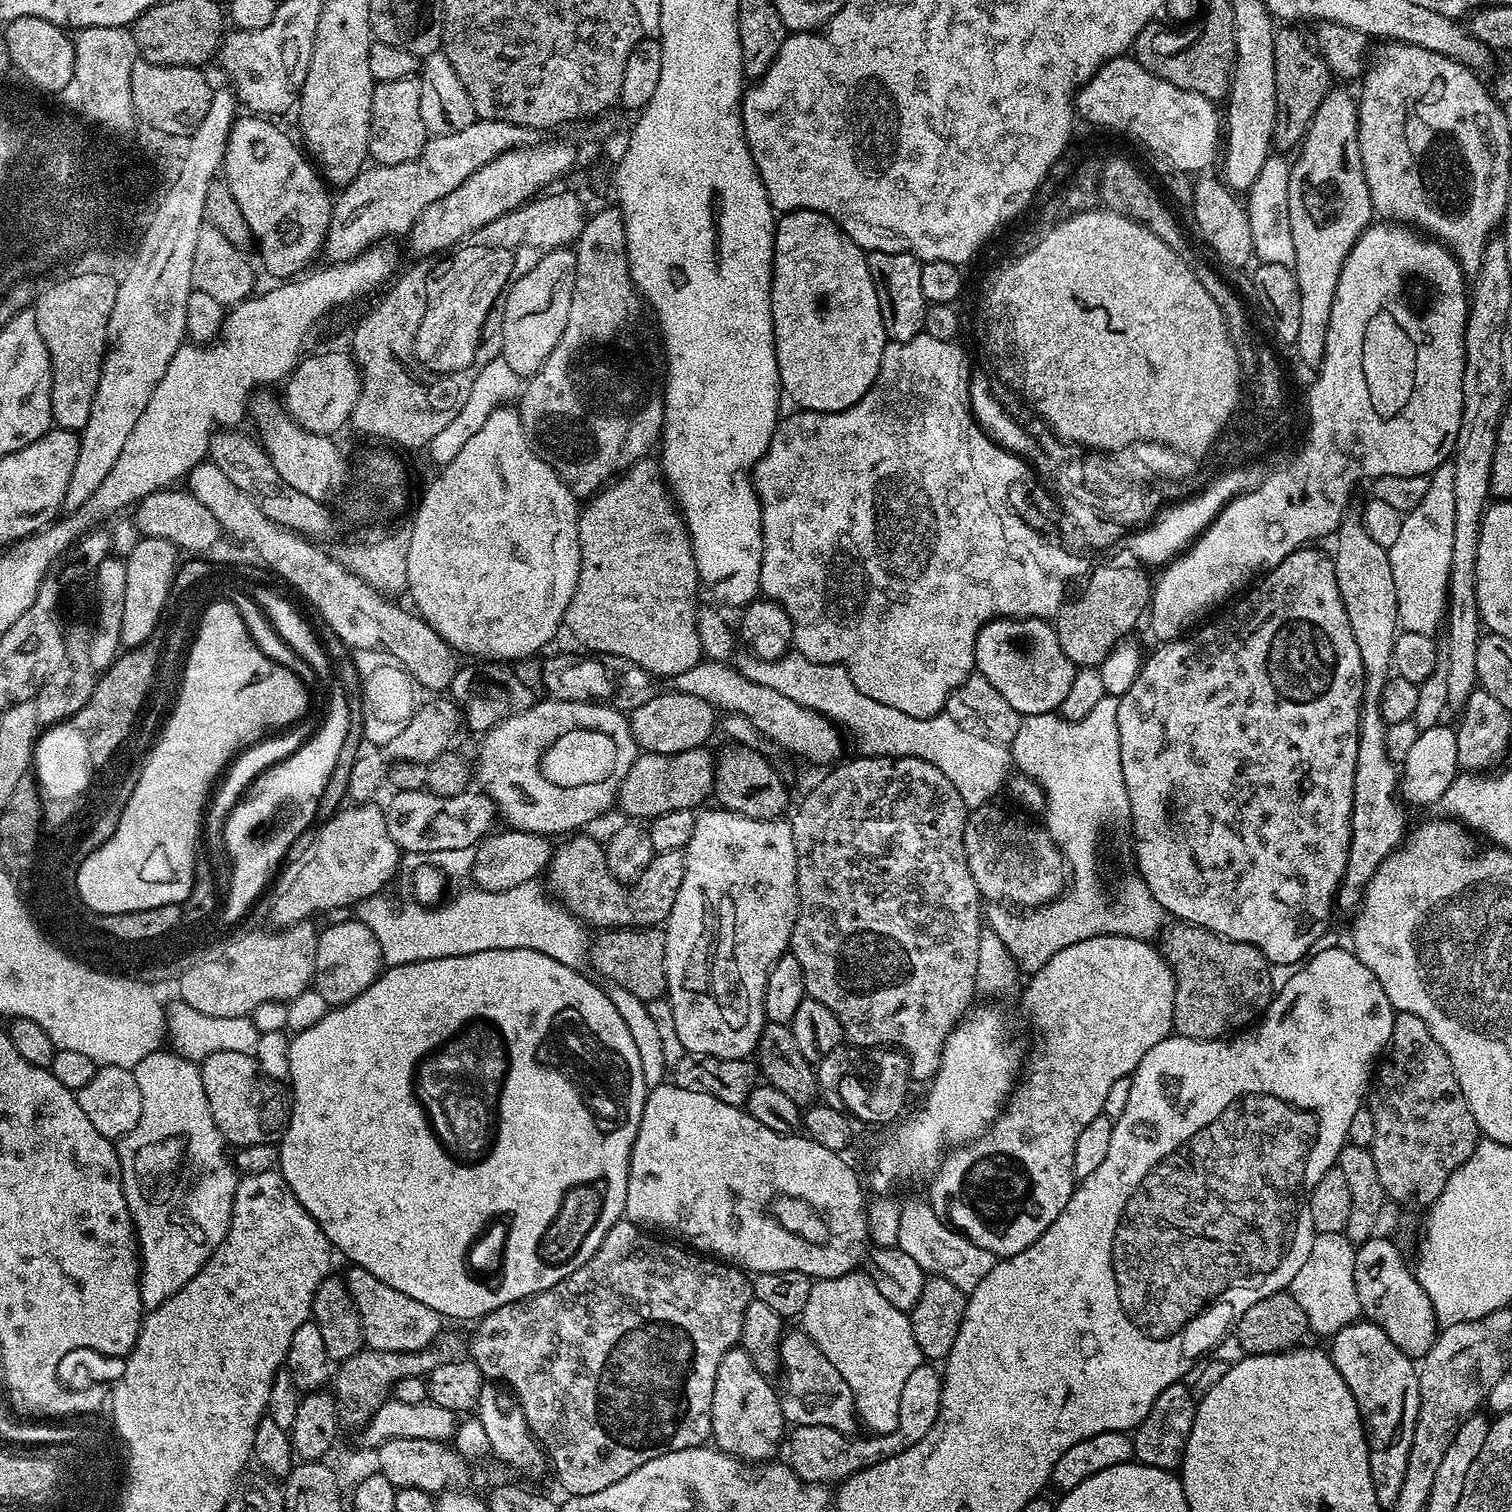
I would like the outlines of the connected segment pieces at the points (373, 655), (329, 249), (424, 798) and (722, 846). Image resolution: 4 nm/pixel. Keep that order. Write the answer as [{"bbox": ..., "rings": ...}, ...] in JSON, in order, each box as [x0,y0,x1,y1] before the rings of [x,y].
[{"bbox":[354,648,418,746],"rings":[[[362,648],[354,659],[360,675],[360,692],[364,696],[364,739],[369,745],[379,746],[390,742],[390,738],[395,738],[410,722],[418,707],[418,685],[394,654]]]},{"bbox":[322,118,537,264],"rings":[[[478,118],[466,126],[466,130],[458,130],[458,134],[432,136],[416,160],[402,162],[398,166],[365,167],[363,172],[343,185],[341,192],[344,193],[335,197],[322,249],[323,259],[333,264],[344,264],[355,256],[361,256],[368,248],[379,245],[383,236],[403,237],[426,206],[458,190],[458,186],[462,186],[470,174],[482,170],[486,162],[494,162],[498,154],[511,148],[531,146],[537,140],[537,129]]]},{"bbox":[384,789,498,855],"rings":[[[427,789],[414,791],[395,791],[389,804],[385,805],[384,817],[386,818],[387,830],[390,838],[403,853],[410,854],[433,854],[437,855],[446,850],[473,849],[479,845],[484,837],[493,829],[498,813],[496,804],[482,790],[469,789],[462,794],[440,796],[434,795]]]},{"bbox":[663,810,800,1060],"rings":[[[715,810],[701,811],[696,817],[694,834],[690,834],[688,847],[684,849],[684,877],[682,886],[678,886],[678,898],[674,898],[674,906],[670,910],[663,925],[666,942],[666,982],[668,991],[666,1001],[672,1007],[672,1028],[676,1031],[676,1040],[684,1047],[685,1053],[705,1058],[713,1056],[719,1060],[743,1060],[751,1057],[766,1023],[764,1019],[764,999],[766,998],[766,978],[778,962],[778,958],[789,951],[792,943],[792,931],[796,915],[800,909],[798,886],[796,885],[796,851],[794,850],[794,834],[792,825],[787,819],[755,820],[746,818],[737,812]]]}]

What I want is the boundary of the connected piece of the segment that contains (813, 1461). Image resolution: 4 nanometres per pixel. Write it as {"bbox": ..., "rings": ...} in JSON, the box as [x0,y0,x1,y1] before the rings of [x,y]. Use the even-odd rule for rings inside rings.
{"bbox":[787,1364,941,1486],"rings":[[[922,1364],[910,1374],[904,1389],[901,1391],[901,1401],[898,1402],[898,1426],[888,1435],[870,1434],[866,1438],[852,1437],[845,1432],[833,1430],[828,1426],[795,1425],[788,1436],[787,1463],[800,1480],[808,1484],[832,1486],[840,1483],[846,1477],[874,1465],[880,1459],[885,1460],[902,1454],[919,1439],[924,1438],[937,1421],[941,1404],[941,1373],[933,1365]]]}

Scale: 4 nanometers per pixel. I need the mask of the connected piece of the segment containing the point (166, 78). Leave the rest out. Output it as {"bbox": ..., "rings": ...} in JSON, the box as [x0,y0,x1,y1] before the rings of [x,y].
{"bbox":[130,58,213,135],"rings":[[[136,58],[130,70],[130,95],[137,121],[172,135],[190,135],[210,110],[213,88],[200,68],[147,64]]]}

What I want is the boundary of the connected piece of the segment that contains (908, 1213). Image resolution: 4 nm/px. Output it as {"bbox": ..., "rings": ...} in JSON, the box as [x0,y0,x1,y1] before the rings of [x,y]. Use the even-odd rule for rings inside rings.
{"bbox":[895,1199,998,1294],"rings":[[[927,1199],[904,1200],[900,1210],[901,1218],[895,1247],[910,1254],[910,1258],[914,1258],[918,1266],[922,1266],[924,1273],[946,1278],[946,1282],[954,1282],[954,1286],[958,1286],[958,1290],[966,1294],[972,1292],[974,1286],[978,1286],[978,1282],[986,1278],[986,1274],[990,1274],[998,1259],[997,1256],[990,1250],[982,1250],[982,1246],[970,1242],[970,1238],[966,1238],[955,1228],[949,1228],[934,1214]]]}

